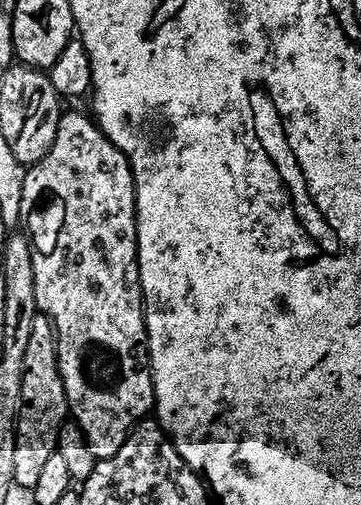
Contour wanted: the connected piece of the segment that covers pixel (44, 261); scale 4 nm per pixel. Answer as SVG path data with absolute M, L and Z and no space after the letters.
M79 110L60 113L57 124L57 136L53 136L53 148L45 152L40 162L35 163L23 175L21 188L21 204L19 217L22 229L31 241L33 252L33 296L37 300L37 311L49 316L55 329L57 340L57 364L61 372L61 380L65 384L65 396L70 417L85 432L85 440L89 448L93 448L96 459L112 458L125 444L128 434L135 423L148 417L155 404L155 385L151 379L151 368L147 357L147 329L143 315L143 289L139 279L139 245L135 235L135 181L131 175L131 166L127 157L116 148L105 136L98 122L90 113L82 114Z

